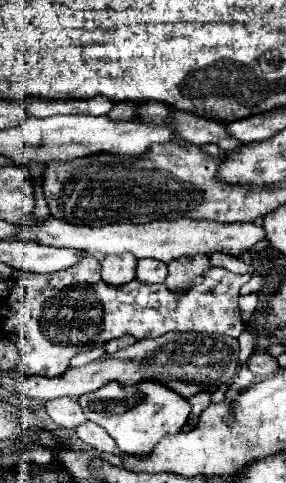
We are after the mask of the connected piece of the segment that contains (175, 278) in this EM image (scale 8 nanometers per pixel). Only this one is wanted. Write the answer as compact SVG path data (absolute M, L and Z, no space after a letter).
M192 255L192 257L180 257L168 263L168 277L166 287L170 287L174 293L180 293L184 287L190 287L192 281L210 269L208 255Z

